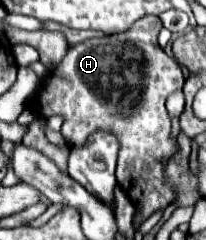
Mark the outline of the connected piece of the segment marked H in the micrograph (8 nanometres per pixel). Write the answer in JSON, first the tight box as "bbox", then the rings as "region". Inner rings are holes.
{"bbox":[33,16,185,222],"region":[[[143,16],[123,34],[89,38],[69,48],[63,62],[43,80],[33,108],[41,116],[61,114],[65,118],[61,134],[71,148],[85,144],[91,132],[99,128],[115,132],[119,140],[117,182],[133,202],[139,222],[177,198],[177,192],[165,180],[165,166],[179,150],[171,134],[165,100],[171,92],[183,88],[185,78],[179,64],[157,44],[161,28],[157,16]]]}

